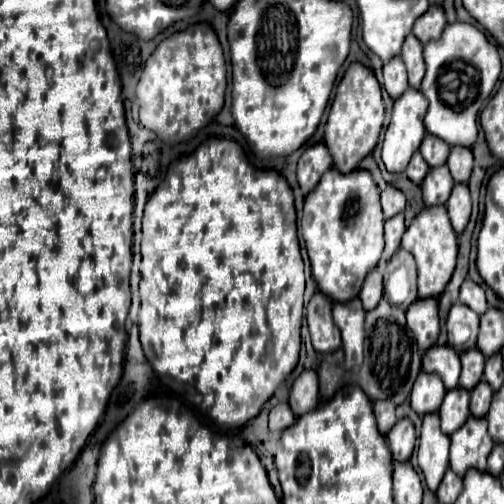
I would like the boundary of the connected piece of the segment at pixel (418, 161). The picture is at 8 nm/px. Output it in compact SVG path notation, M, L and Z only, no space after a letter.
M415 152L415 154L411 156L407 168L405 168L405 174L407 174L415 184L421 184L421 180L423 180L425 174L427 174L427 170L429 170L429 166L427 166L427 162L423 160L421 152Z

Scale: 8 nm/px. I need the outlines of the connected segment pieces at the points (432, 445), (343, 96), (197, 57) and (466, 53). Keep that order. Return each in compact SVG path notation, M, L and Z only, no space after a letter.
M437 412L423 416L417 460L429 490L435 492L449 466L449 436L443 434L439 428Z
M351 62L337 86L335 100L329 110L329 120L325 124L325 144L333 156L333 166L339 172L355 170L359 162L373 152L383 126L383 114L385 104L381 98L381 86L373 70L361 62Z
M207 22L191 24L185 30L161 40L145 62L135 88L139 120L163 142L183 142L209 124L221 110L225 86L225 58L215 30Z
M453 22L445 26L441 38L425 44L423 56L427 74L423 78L421 92L429 100L425 114L427 132L443 138L449 146L473 146L477 140L477 114L493 92L501 72L497 48L473 24Z

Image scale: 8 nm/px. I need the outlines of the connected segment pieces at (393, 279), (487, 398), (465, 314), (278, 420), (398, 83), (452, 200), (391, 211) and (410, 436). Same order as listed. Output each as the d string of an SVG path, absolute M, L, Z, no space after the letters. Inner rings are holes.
M399 248L389 262L383 266L383 280L385 290L383 298L397 308L407 310L411 302L417 300L417 266L411 252Z
M481 380L481 382L471 390L471 414L473 414L473 416L485 416L489 404L491 404L491 396L493 396L491 386L489 386L485 380Z
M453 304L447 318L447 332L449 332L449 346L457 352L467 348L475 348L479 330L479 314L465 304Z
M281 402L281 404L271 408L271 412L269 412L269 428L273 432L281 432L283 428L291 426L293 422L295 422L295 414L291 412L287 402Z
M395 56L383 64L383 84L393 100L399 98L409 88L407 70L405 70L405 64L399 56Z
M457 182L453 186L453 190L451 190L451 196L445 202L445 206L447 206L449 218L451 218L453 230L457 234L461 234L463 228L467 226L467 222L469 222L469 216L471 216L471 198L469 198L467 184L459 184Z
M387 186L381 192L381 206L383 206L385 218L391 218L391 216L395 216L395 212L403 212L405 194L399 188L395 188L395 186Z
M401 418L389 432L387 442L393 452L393 458L399 462L405 462L411 458L411 452L415 448L415 428L409 418Z

